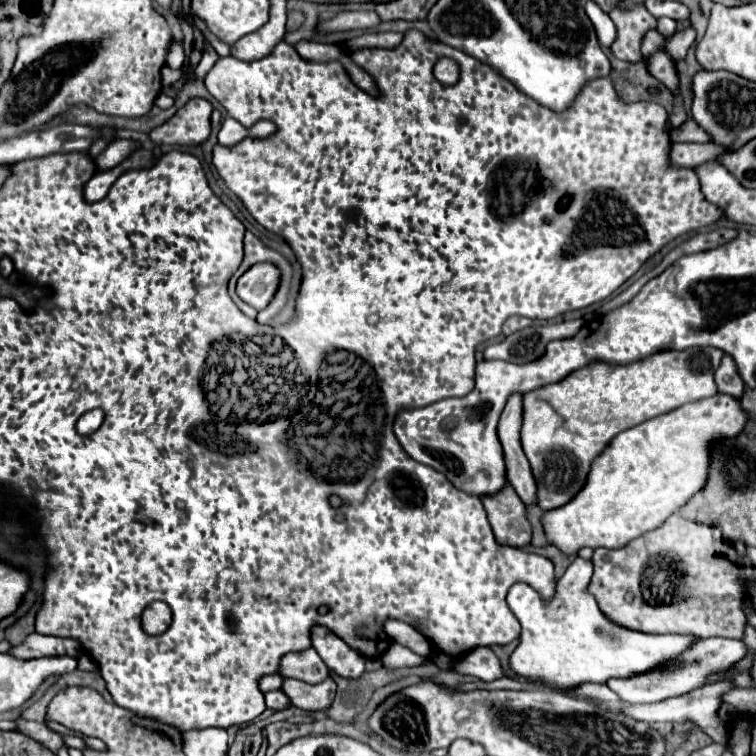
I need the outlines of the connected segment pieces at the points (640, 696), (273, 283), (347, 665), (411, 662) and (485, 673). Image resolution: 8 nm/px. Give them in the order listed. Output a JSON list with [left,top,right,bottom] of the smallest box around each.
[[607,638,747,704],[237,262,281,310],[313,630,365,678],[381,642,427,670],[451,648,505,682]]

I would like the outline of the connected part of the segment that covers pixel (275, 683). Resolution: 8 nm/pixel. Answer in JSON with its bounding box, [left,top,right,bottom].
[259,676,283,692]

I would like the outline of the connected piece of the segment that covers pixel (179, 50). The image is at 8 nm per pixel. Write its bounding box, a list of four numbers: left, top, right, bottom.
[167,42,185,69]

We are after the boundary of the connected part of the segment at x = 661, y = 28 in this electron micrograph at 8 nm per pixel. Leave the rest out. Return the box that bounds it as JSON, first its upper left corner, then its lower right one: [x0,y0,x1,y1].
[657,18,677,38]

